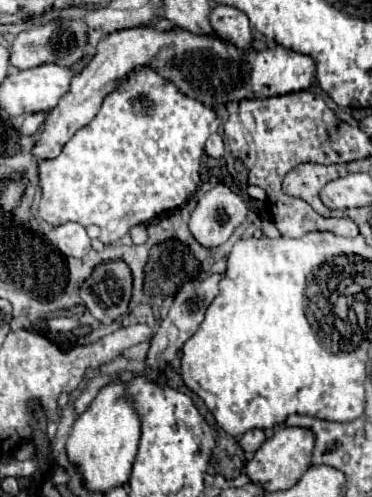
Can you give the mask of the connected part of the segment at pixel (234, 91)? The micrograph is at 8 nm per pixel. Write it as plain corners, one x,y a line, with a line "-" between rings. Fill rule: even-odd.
152,27
124,29
100,41
92,61
72,79
70,91
48,113
46,127
34,147
36,157
56,157
64,143
100,109
104,97
120,85
120,81
136,67
150,65
162,77
170,79
184,95
202,101
208,107
226,105
252,97
274,97
296,91
306,91
316,83
316,63
312,57
296,53
286,47
270,47
264,51
242,51
212,35
194,35
184,29
156,31

